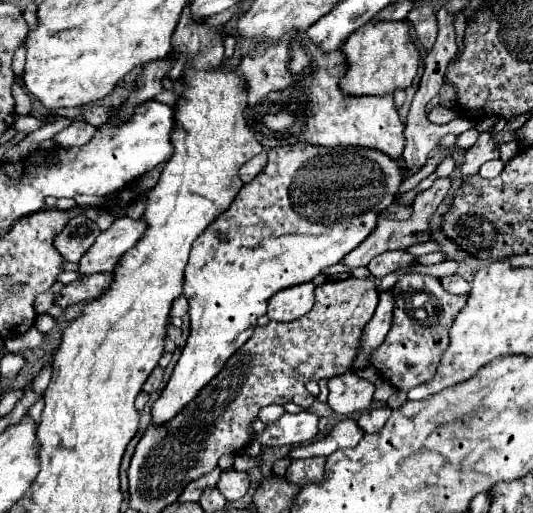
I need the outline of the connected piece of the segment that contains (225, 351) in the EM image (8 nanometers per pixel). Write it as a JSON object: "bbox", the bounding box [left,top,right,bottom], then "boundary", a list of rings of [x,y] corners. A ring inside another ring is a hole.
{"bbox":[151,144,403,426],"boundary":[[[291,144],[291,146],[271,148],[269,156],[267,156],[267,166],[251,182],[243,184],[243,188],[239,190],[231,208],[225,210],[221,216],[217,216],[209,224],[209,228],[191,246],[189,262],[187,262],[187,268],[185,268],[185,288],[183,288],[183,294],[189,300],[191,334],[187,338],[187,344],[181,352],[181,358],[175,364],[175,370],[173,370],[165,390],[161,392],[157,402],[151,406],[151,424],[161,426],[161,424],[167,424],[169,420],[173,420],[201,392],[201,388],[205,388],[205,384],[209,384],[209,380],[213,380],[213,376],[217,376],[217,372],[221,372],[225,362],[251,338],[251,334],[255,330],[255,324],[257,324],[257,318],[267,312],[267,300],[273,294],[277,294],[283,288],[301,284],[301,282],[311,282],[317,274],[321,274],[323,268],[341,262],[345,254],[349,254],[353,248],[357,248],[365,240],[365,236],[369,236],[369,232],[375,228],[375,222],[377,222],[379,214],[395,200],[395,192],[397,192],[401,180],[403,180],[403,168],[397,162],[389,160],[387,156],[381,156],[381,152],[373,152],[373,150],[365,150],[365,148],[311,148],[309,144]]]}

